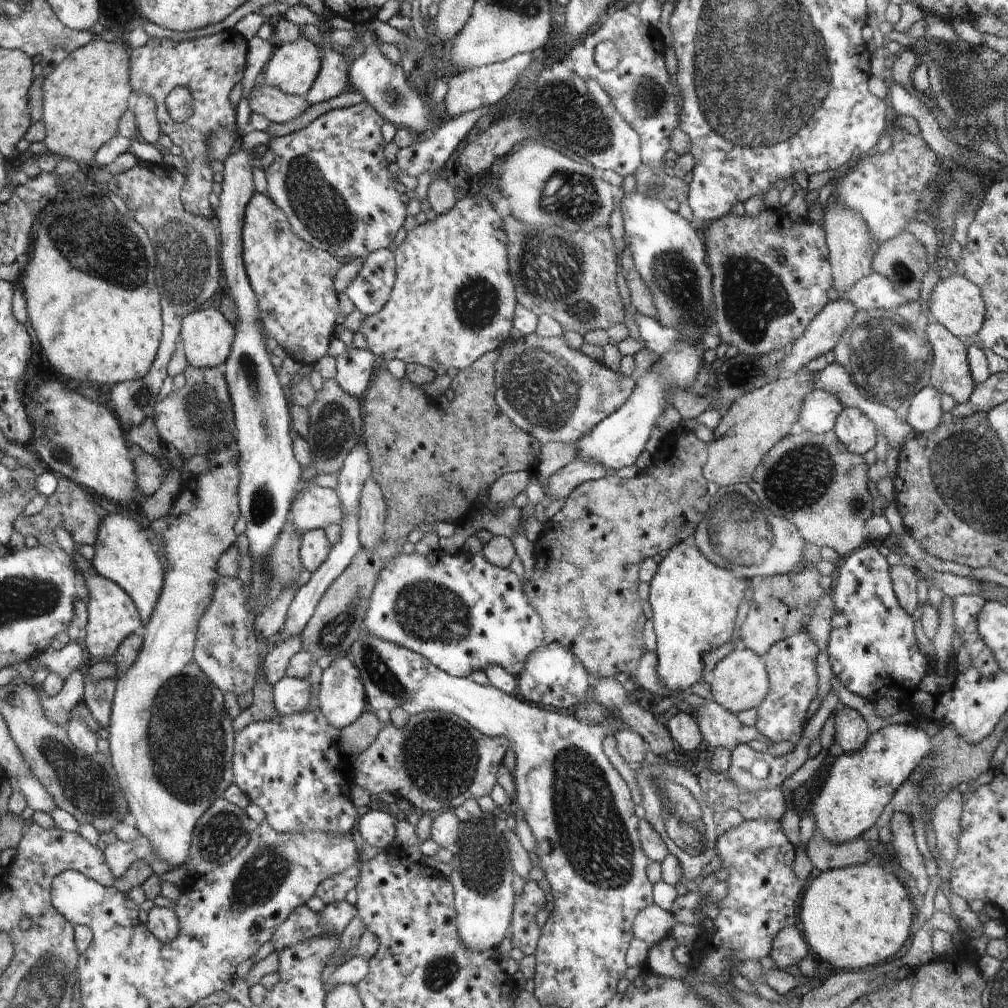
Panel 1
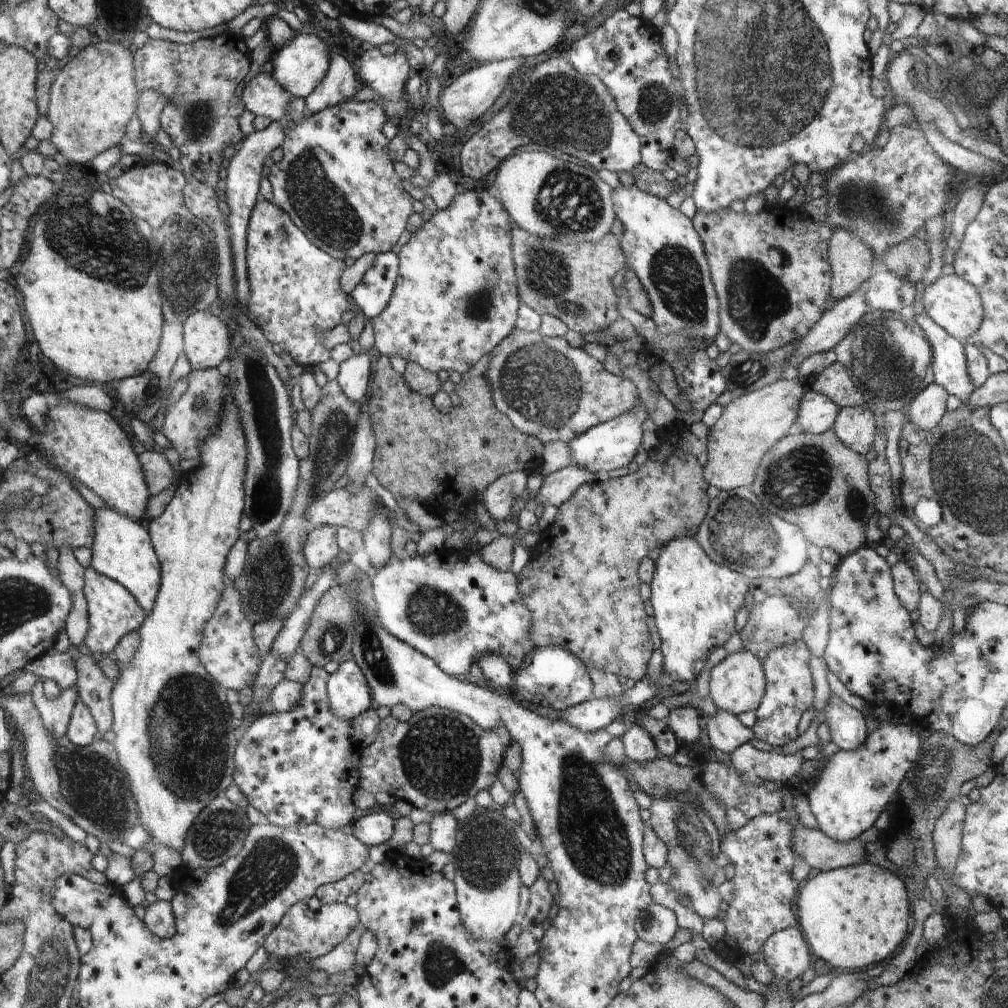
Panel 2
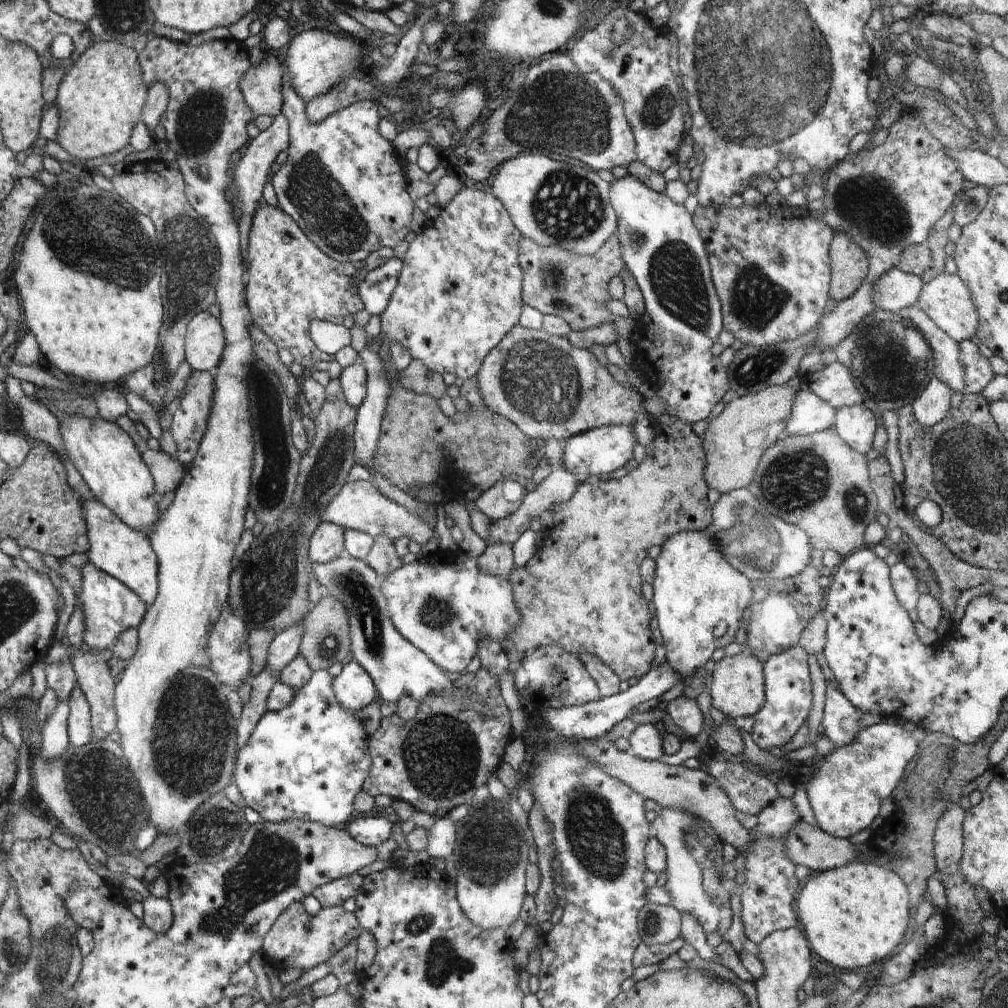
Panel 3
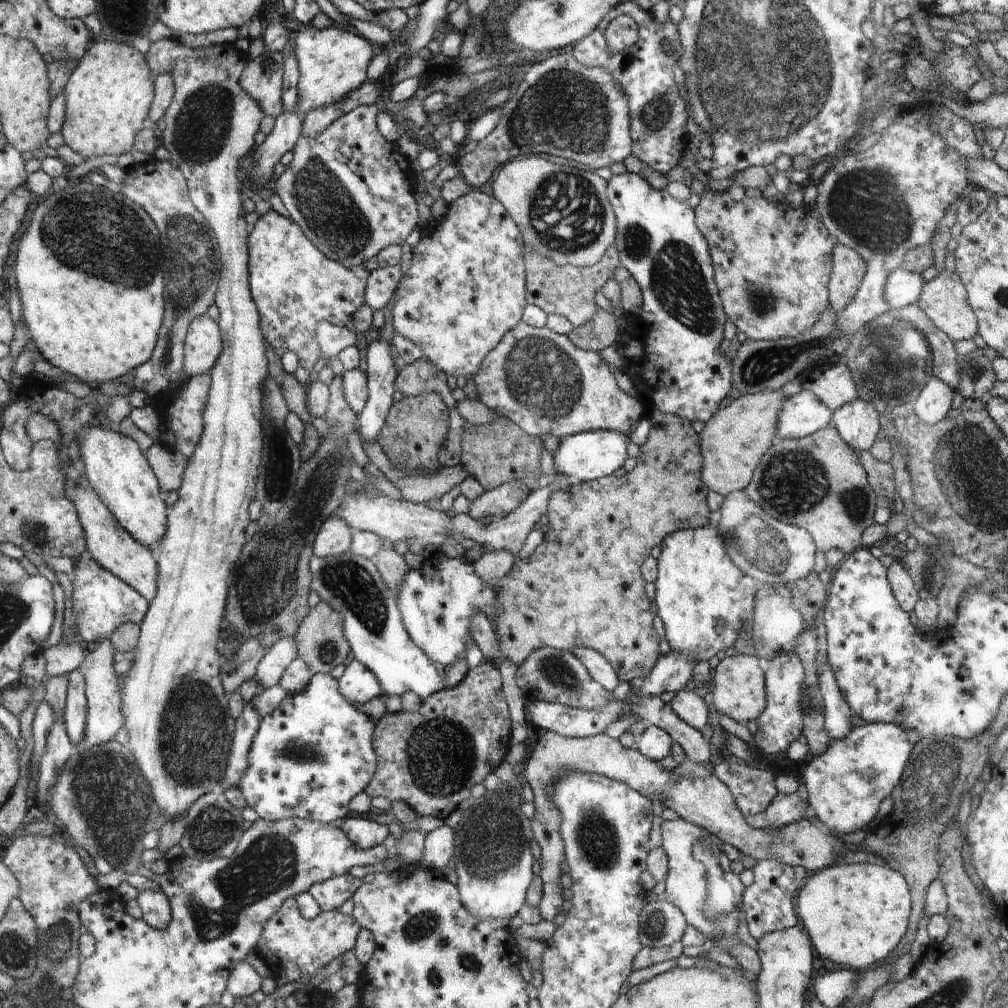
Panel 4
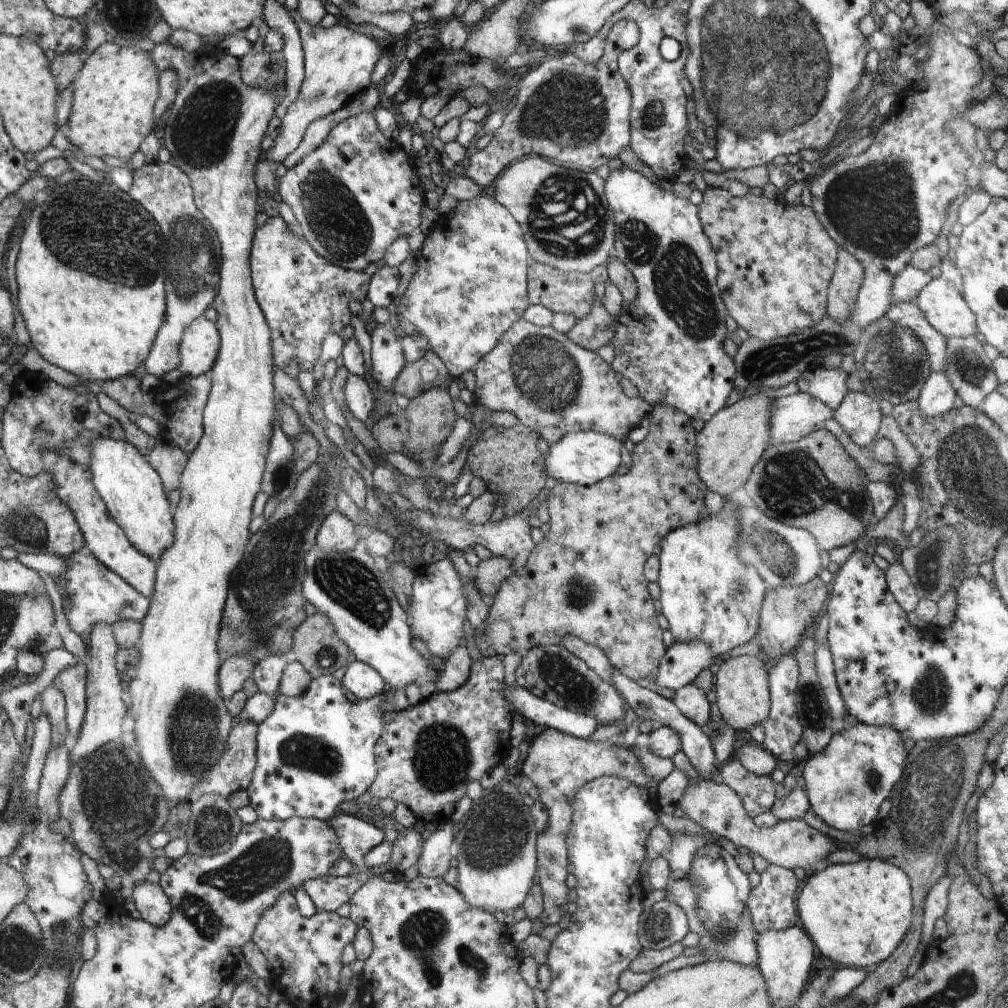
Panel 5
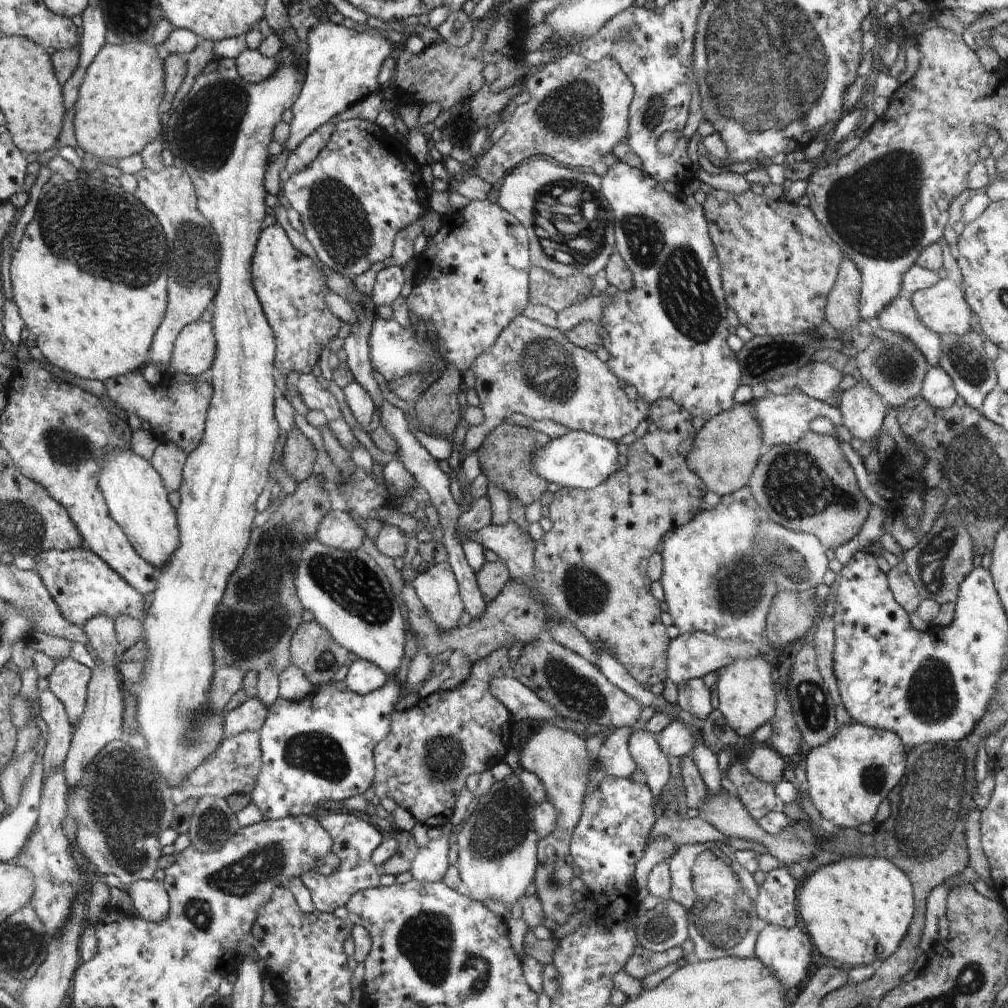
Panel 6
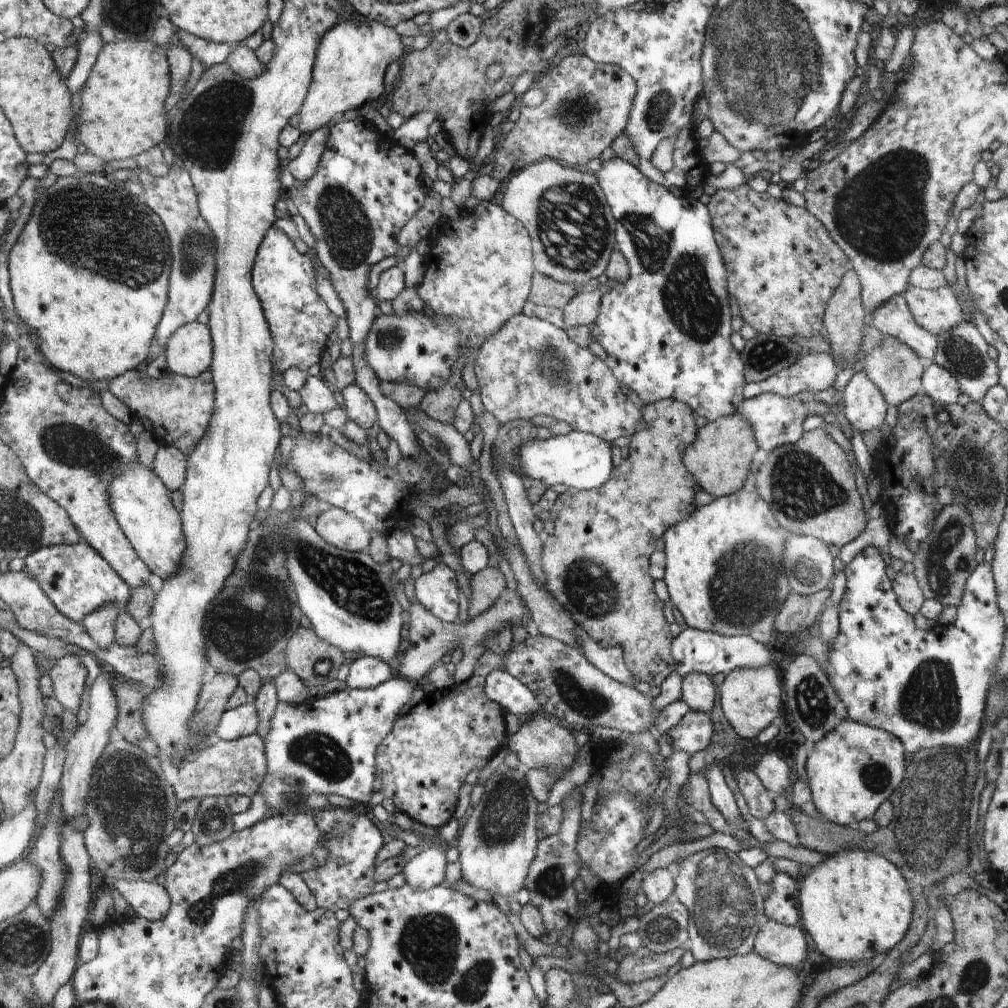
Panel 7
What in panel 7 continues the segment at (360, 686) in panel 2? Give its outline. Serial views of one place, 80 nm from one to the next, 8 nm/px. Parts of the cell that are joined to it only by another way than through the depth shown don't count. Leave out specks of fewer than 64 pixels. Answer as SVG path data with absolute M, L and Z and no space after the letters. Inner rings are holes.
M369 656L352 657L345 680L351 689L371 689L395 675L395 670L384 659Z

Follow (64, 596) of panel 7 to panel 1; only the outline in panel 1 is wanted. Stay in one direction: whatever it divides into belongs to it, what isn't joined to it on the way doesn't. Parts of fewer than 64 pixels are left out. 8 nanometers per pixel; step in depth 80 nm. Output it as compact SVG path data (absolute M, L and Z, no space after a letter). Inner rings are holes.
M96 572L86 575L85 581L89 590L89 600L87 602L89 621L87 635L83 643L86 644L86 650L91 654L93 661L111 660L126 638L141 631L141 616L131 595L115 582Z

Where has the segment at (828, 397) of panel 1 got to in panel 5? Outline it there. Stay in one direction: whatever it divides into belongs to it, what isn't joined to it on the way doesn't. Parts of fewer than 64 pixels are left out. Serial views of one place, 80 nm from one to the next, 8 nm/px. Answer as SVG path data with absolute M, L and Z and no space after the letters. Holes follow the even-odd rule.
M800 391L777 398L771 404L770 440L776 444L796 442L820 422L832 419L834 413L821 400Z

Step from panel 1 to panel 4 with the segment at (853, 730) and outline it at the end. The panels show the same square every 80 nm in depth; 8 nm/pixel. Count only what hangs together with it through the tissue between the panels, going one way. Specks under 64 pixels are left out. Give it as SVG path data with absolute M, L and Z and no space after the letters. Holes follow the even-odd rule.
M828 660L819 672L819 689L823 698L825 729L834 740L844 738L853 727L854 712L841 693Z

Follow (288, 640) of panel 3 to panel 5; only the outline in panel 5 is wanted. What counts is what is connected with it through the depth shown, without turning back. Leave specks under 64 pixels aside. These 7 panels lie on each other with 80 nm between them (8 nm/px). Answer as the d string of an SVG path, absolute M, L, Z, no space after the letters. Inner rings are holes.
M272 655L254 667L251 674L261 693L276 695L281 683L281 676L290 657L286 655Z

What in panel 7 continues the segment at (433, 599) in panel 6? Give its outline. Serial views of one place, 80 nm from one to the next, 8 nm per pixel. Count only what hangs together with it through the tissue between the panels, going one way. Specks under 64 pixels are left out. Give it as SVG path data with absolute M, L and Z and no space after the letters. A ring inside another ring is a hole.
M440 561L432 571L423 573L414 583L419 603L441 621L458 619L458 586L452 569Z

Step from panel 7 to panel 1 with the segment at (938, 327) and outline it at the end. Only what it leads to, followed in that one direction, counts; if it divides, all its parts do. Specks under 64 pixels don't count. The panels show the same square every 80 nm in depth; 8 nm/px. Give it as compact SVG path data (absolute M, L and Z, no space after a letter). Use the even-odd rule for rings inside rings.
M951 274L934 286L929 300L930 318L945 326L955 337L978 334L985 319L986 305L980 288L964 276Z

